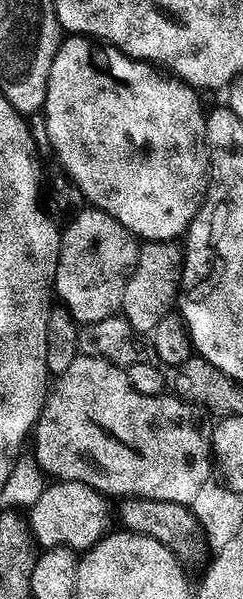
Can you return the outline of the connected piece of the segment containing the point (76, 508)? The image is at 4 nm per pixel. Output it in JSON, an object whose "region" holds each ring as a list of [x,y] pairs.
{"region":[[[53,481],[45,485],[41,496],[26,514],[35,545],[40,548],[68,546],[77,552],[90,549],[109,529],[108,506],[104,502],[107,502],[105,495],[81,482]]]}

